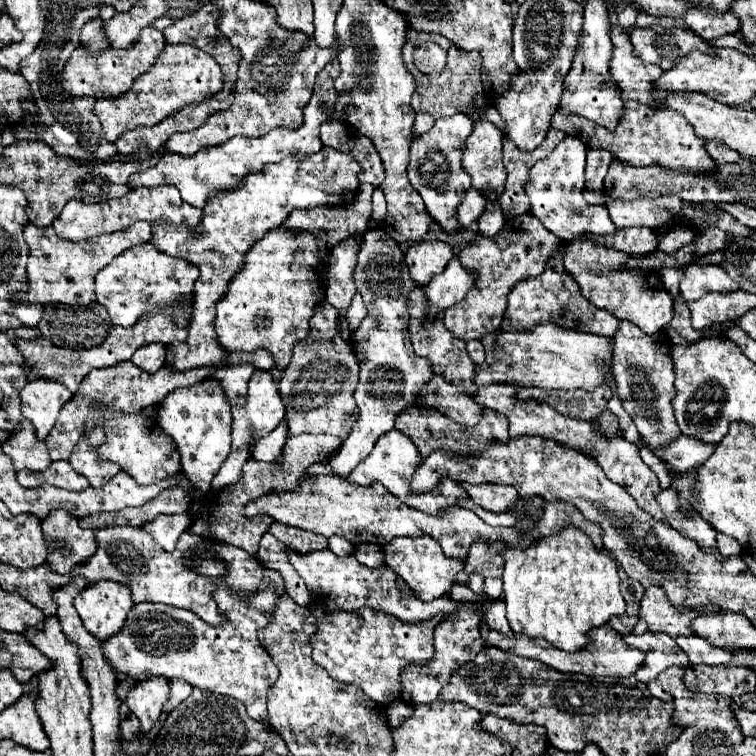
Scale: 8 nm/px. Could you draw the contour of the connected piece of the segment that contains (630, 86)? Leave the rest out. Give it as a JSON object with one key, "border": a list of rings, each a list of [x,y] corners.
{"border":[[[618,23],[610,27],[610,39],[614,45],[610,73],[618,83],[620,97],[624,101],[634,99],[644,105],[650,105],[654,99],[652,85],[662,75],[662,69],[658,65],[646,65],[632,55],[630,35],[626,35],[626,31],[618,31]]]}

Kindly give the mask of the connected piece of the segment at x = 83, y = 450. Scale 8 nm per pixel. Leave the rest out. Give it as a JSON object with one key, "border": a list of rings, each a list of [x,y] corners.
{"border":[[[98,427],[90,433],[86,433],[80,443],[76,445],[76,449],[72,451],[72,457],[70,457],[70,465],[74,467],[76,473],[84,475],[92,487],[102,487],[102,483],[108,483],[118,471],[120,467],[110,463],[110,461],[104,461],[96,447],[98,447],[98,441],[96,437],[104,437],[104,431]]]}

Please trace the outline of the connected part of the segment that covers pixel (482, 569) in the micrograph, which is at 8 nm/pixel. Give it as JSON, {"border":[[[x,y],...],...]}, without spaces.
{"border":[[[480,539],[472,543],[468,559],[464,563],[464,571],[456,579],[456,583],[466,585],[466,579],[470,573],[476,573],[488,579],[488,577],[500,577],[502,571],[504,571],[504,563],[500,555],[500,545]]]}

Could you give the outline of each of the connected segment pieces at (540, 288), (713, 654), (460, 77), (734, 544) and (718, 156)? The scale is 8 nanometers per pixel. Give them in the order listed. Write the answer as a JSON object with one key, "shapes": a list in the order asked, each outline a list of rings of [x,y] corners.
{"shapes":[[[[560,257],[550,259],[542,275],[534,279],[524,279],[510,291],[502,329],[504,331],[532,331],[538,323],[550,323],[550,321],[562,327],[580,329],[580,331],[588,331],[588,333],[596,333],[604,337],[612,337],[618,327],[618,319],[614,319],[614,315],[608,315],[606,311],[594,307],[588,299],[582,297],[580,287],[576,285],[574,277],[564,271]]],[[[679,636],[676,644],[688,655],[692,665],[726,664],[733,658],[731,653],[712,647],[705,639],[696,636]]],[[[408,27],[402,58],[406,69],[414,77],[416,83],[416,93],[412,97],[412,107],[416,113],[430,113],[434,117],[470,113],[472,97],[484,95],[481,83],[480,54],[462,51],[442,35],[420,33]]],[[[718,533],[716,535],[716,547],[718,551],[724,555],[724,557],[730,557],[730,555],[740,555],[742,553],[742,545],[736,541],[736,539],[730,539],[728,535],[722,535]]],[[[706,141],[706,151],[716,163],[736,163],[742,159],[736,151],[732,151],[726,145],[716,143],[716,141]]]]}

